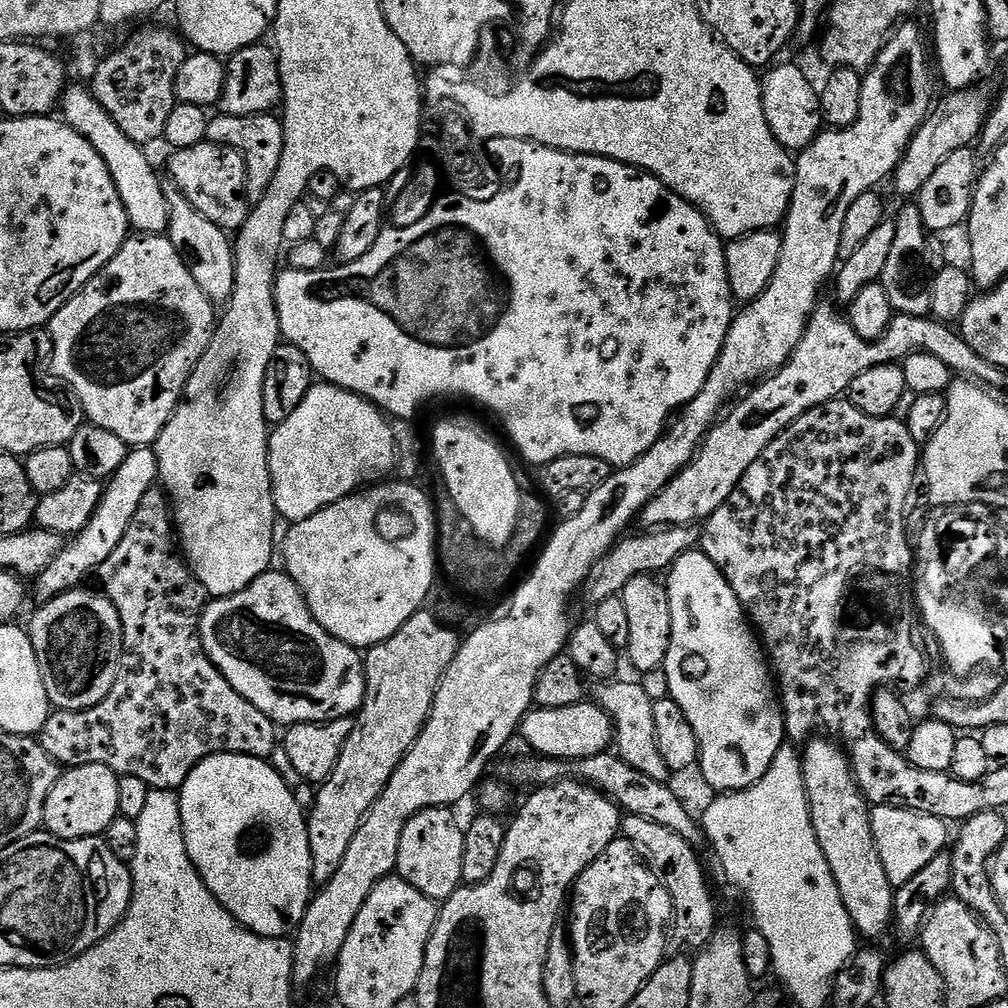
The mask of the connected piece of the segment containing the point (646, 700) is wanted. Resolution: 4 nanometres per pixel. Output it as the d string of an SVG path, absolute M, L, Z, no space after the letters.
M613 679L605 683L594 696L595 703L608 709L614 729L614 748L620 759L625 760L634 770L642 770L650 778L664 782L670 776L670 770L658 750L658 742L654 734L654 706L652 699L646 694L643 683L632 680Z

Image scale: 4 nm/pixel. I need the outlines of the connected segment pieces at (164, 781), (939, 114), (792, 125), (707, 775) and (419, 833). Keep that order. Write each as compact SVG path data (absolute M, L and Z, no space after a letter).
M153 486L142 494L142 503L130 526L126 526L122 542L118 542L114 554L100 564L99 576L104 583L103 595L116 607L122 622L124 653L120 659L120 673L114 686L110 686L110 694L106 694L98 706L83 708L80 712L53 711L38 734L42 750L65 769L105 764L119 777L142 778L153 790L179 790L200 763L219 752L271 757L278 747L277 724L226 682L200 640L200 614L210 597L187 559L178 551L174 512L163 487Z
M977 86L962 92L948 92L945 100L941 99L933 107L926 122L912 135L908 148L891 177L890 184L896 187L898 195L908 196L904 198L919 197L922 186L926 186L926 181L938 170L938 166L942 166L946 157L963 148L972 148L977 143L994 103L993 97L988 97L982 89L983 87Z
M780 64L767 69L763 73L762 106L766 110L766 122L770 122L770 130L774 138L789 153L799 154L811 146L825 127L824 115L820 109L820 93L817 85L808 81L808 76L796 64Z
M693 550L682 554L673 562L671 568L667 569L666 587L670 598L670 646L662 665L662 671L668 679L668 696L682 706L682 712L686 714L686 720L694 726L695 737L698 738L700 747L700 759L698 761L698 772L704 775L704 780L713 788L713 793L723 794L725 792L736 792L743 788L749 788L770 768L770 762L774 762L774 754L778 754L780 747L786 743L784 730L784 709L780 703L779 695L774 694L774 672L770 667L770 661L765 653L764 645L753 625L750 617L738 602L738 594L730 586L730 582L724 577L721 565L715 564L702 550Z
M448 806L415 812L402 830L402 842L398 842L396 872L410 882L414 890L437 902L450 899L465 883L462 874L464 828L452 812L455 811Z

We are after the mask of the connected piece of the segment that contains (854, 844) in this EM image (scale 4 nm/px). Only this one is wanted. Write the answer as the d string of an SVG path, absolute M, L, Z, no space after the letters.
M815 738L809 739L802 748L804 785L806 786L806 794L808 795L808 805L810 806L810 818L812 819L812 825L814 826L814 834L818 838L818 846L822 846L822 854L826 854L826 862L830 862L830 874L834 874L834 882L838 882L838 894L842 894L842 902L850 914L852 924L856 927L857 933L859 933L861 937L876 936L887 926L887 924L889 926L893 923L894 889L890 882L890 878L886 878L886 869L882 867L882 858L878 858L878 846L874 846L874 830L870 826L870 818L872 817L870 805L864 796L864 791L858 786L856 776L852 773L852 762L848 759L848 753L843 747L840 749L839 746L835 744L835 742L837 743L835 739L824 739L828 740L815 740Z

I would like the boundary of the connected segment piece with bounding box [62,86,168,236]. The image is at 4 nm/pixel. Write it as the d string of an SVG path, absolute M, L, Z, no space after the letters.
M65 87L62 97L62 119L78 134L82 134L98 150L102 162L106 162L106 170L110 170L110 178L114 178L114 186L118 190L118 198L122 198L122 206L126 210L126 218L131 231L146 236L162 236L168 231L168 203L164 197L164 184L156 177L156 168L148 161L148 156L141 145L134 143L114 122L106 110L87 87Z

